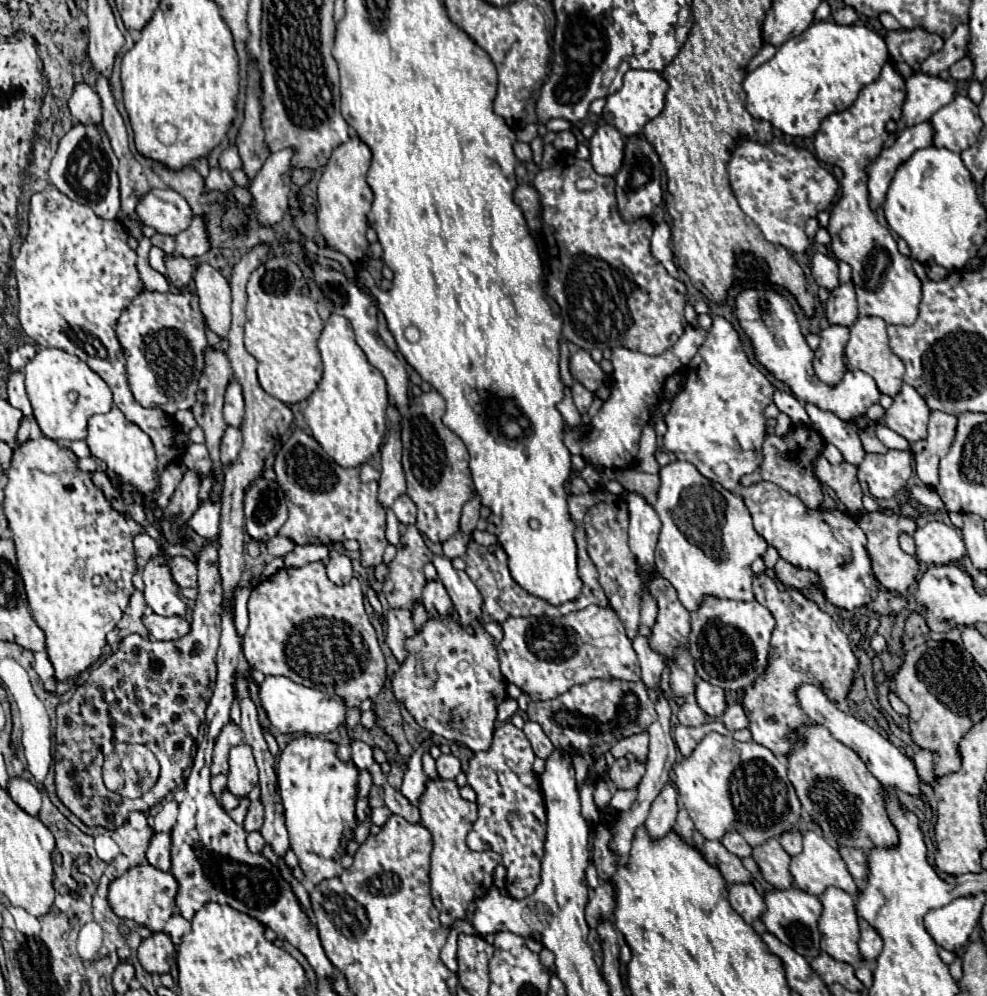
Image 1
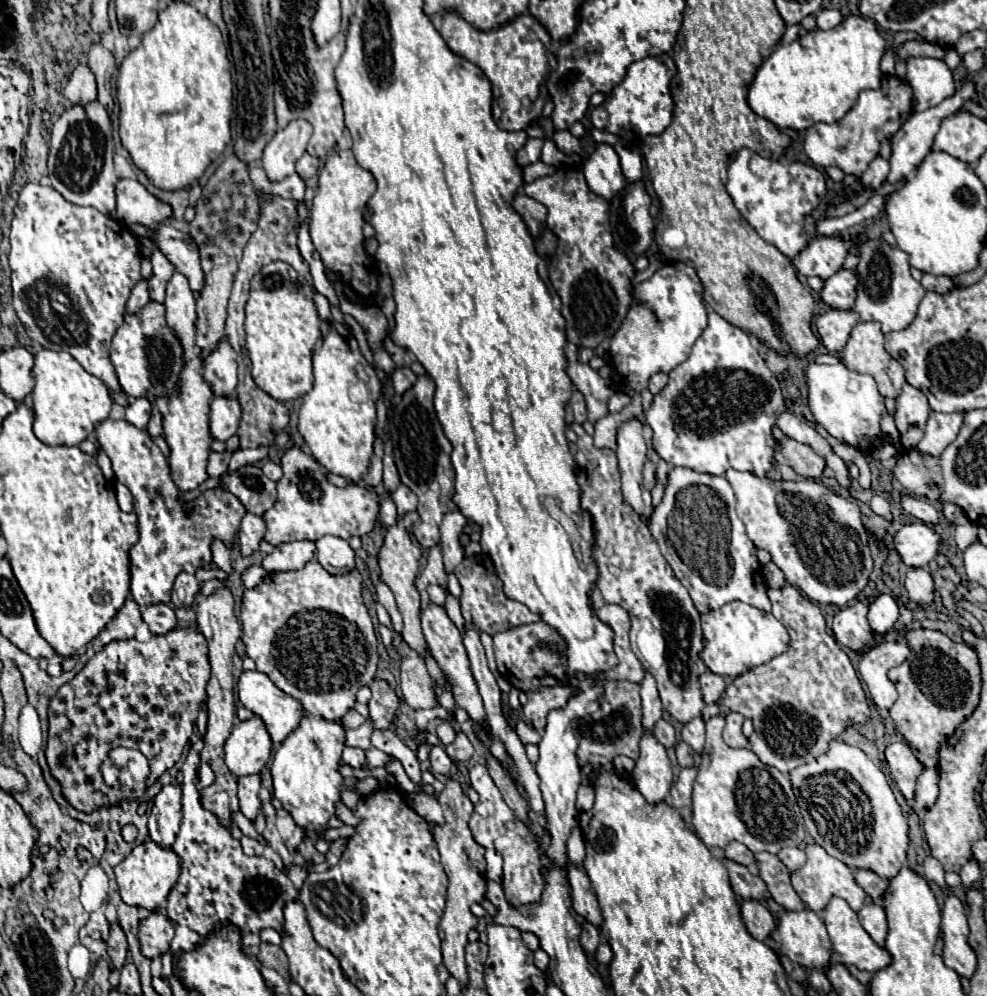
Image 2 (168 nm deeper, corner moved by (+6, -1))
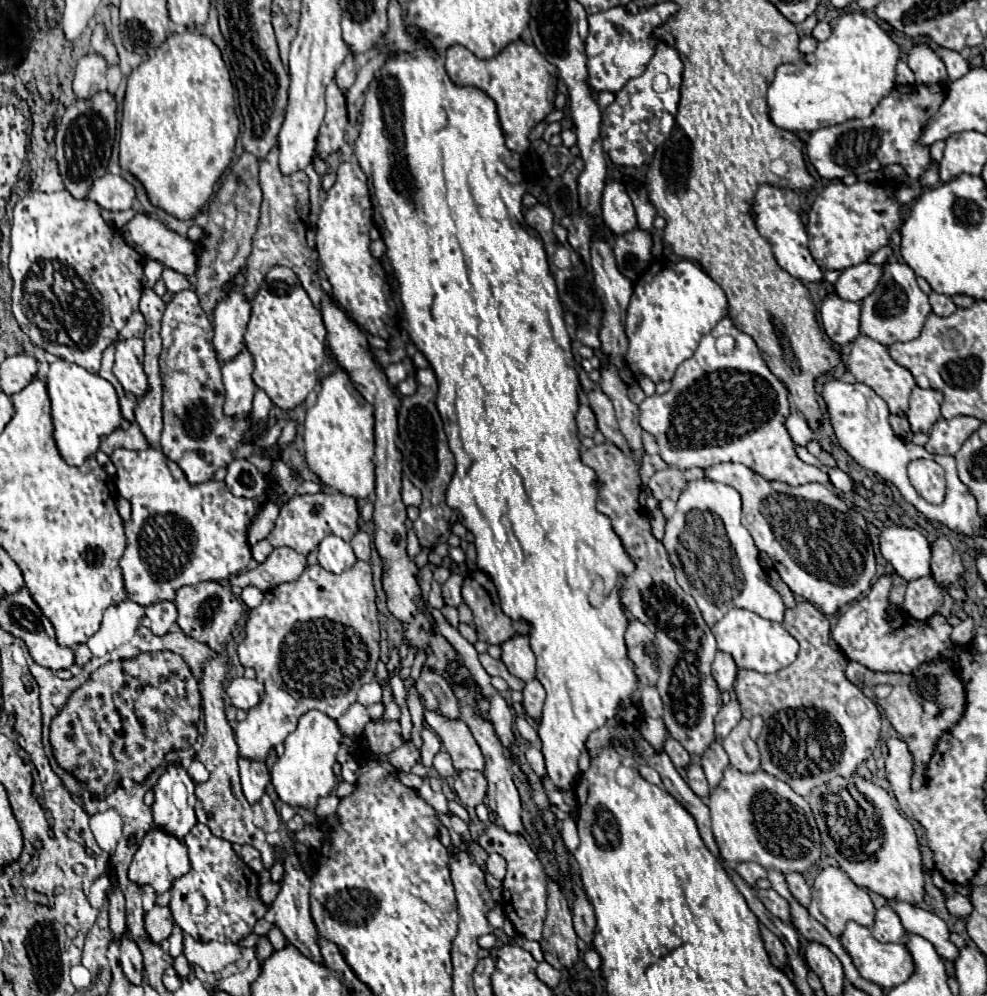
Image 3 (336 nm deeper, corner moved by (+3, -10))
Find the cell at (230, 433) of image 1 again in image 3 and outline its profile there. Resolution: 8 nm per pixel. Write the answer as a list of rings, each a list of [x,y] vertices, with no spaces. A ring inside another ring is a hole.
[[[243,348],[233,360],[221,362],[223,384],[225,384],[225,414],[229,416],[247,416],[251,412],[251,402],[255,394],[255,384],[251,378],[253,356]]]

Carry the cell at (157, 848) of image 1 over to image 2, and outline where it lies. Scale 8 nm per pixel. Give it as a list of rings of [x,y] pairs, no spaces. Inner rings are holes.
[[[168,785],[154,799],[154,807],[148,817],[148,833],[162,849],[170,849],[176,839],[180,825],[180,797],[180,787]]]

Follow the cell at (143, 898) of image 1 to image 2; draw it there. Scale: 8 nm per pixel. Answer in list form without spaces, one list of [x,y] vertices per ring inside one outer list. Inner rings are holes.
[[[152,841],[134,847],[134,851],[120,865],[114,867],[118,893],[122,901],[132,907],[144,907],[150,913],[156,911],[162,905],[162,901],[166,901],[170,889],[178,879],[178,871],[180,871],[178,855],[172,849],[162,849]]]

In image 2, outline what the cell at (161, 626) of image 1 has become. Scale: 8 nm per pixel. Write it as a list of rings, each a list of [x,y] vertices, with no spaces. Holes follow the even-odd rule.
[[[160,603],[160,605],[142,607],[140,613],[142,613],[144,623],[150,627],[150,631],[154,635],[164,635],[176,627],[176,615],[174,615],[174,609],[170,605]]]

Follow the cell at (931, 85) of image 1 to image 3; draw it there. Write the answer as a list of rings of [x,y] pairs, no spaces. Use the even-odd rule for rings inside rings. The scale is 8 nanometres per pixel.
[[[913,44],[907,56],[907,64],[913,70],[917,84],[947,84],[949,82],[943,60],[935,54],[935,50],[929,44]]]

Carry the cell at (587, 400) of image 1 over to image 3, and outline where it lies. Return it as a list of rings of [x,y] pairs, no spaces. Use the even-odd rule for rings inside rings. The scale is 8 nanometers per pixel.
[[[581,406],[577,412],[577,428],[581,436],[593,436],[597,430],[597,420],[595,414],[589,406]]]

